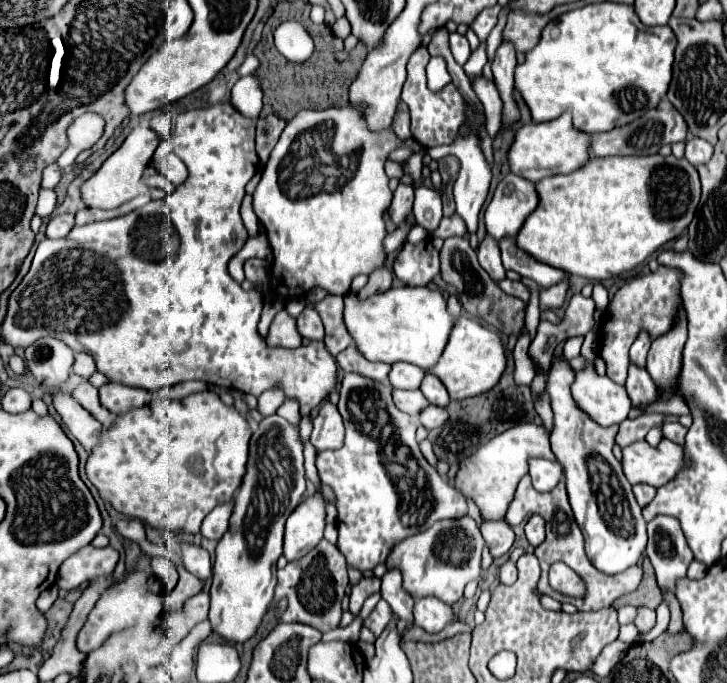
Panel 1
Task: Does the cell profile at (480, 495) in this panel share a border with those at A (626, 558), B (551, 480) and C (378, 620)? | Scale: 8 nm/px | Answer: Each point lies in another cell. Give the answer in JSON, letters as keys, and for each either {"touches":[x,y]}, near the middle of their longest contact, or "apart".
{"A":{"touches":[551,447]},"B":{"touches":[538,457]},"C":"apart"}

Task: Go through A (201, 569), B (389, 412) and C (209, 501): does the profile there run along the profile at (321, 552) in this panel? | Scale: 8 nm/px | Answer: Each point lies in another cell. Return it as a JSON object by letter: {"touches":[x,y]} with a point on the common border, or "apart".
{"A":"apart","B":{"touches":[342,554]},"C":"apart"}

